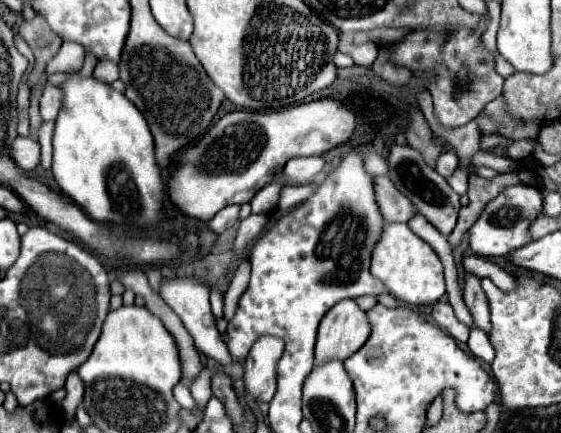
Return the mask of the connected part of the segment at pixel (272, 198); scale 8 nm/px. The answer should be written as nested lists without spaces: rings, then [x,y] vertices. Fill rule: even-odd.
[[[272,182],[268,186],[264,186],[254,198],[252,198],[252,212],[260,214],[260,212],[274,212],[276,204],[278,204],[278,196],[280,196],[282,186],[278,182]]]

